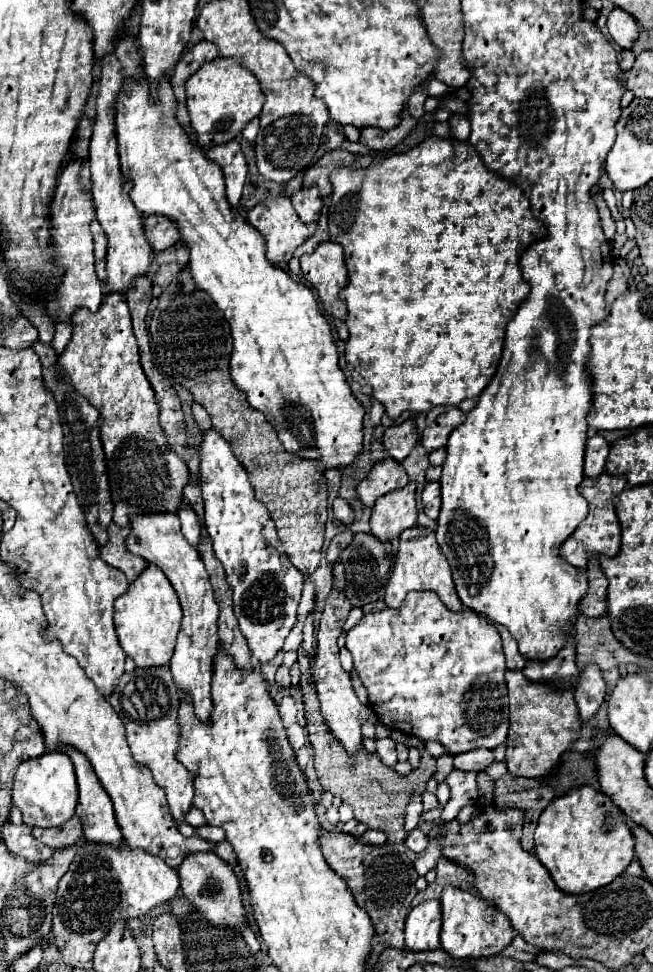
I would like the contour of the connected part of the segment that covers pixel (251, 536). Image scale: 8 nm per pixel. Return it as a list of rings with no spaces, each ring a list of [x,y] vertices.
[[[209,428],[201,434],[201,444],[197,446],[197,454],[201,458],[199,488],[201,488],[203,500],[205,500],[205,530],[207,530],[209,538],[213,540],[215,556],[223,564],[227,582],[233,588],[233,610],[239,620],[239,628],[241,628],[243,636],[247,638],[253,658],[259,662],[271,662],[275,658],[275,654],[283,648],[283,642],[295,624],[297,606],[301,600],[305,578],[291,564],[289,556],[281,550],[275,522],[271,520],[265,506],[261,502],[257,502],[255,492],[247,480],[247,472],[235,458],[231,444],[215,428]]]

